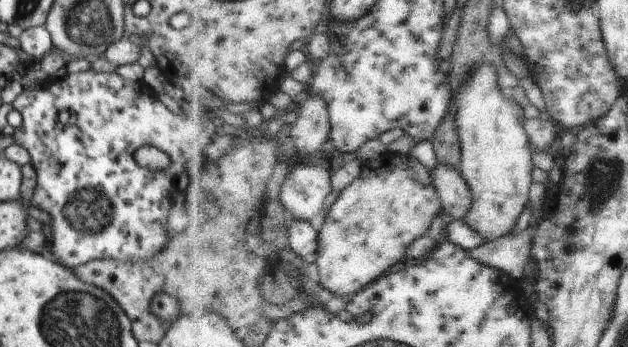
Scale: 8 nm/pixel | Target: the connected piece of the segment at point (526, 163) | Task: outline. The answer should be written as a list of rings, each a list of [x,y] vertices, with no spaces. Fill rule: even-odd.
[[[488,60],[476,68],[472,78],[466,82],[464,88],[458,92],[458,130],[462,138],[463,163],[462,174],[472,187],[474,195],[474,206],[470,214],[466,216],[468,223],[480,235],[484,236],[486,242],[496,242],[504,236],[513,232],[514,226],[518,224],[520,216],[526,212],[528,203],[531,202],[531,193],[535,184],[532,174],[536,164],[534,162],[534,151],[530,142],[530,135],[526,132],[526,112],[524,108],[514,102],[512,93],[500,86],[500,74],[496,64]]]

